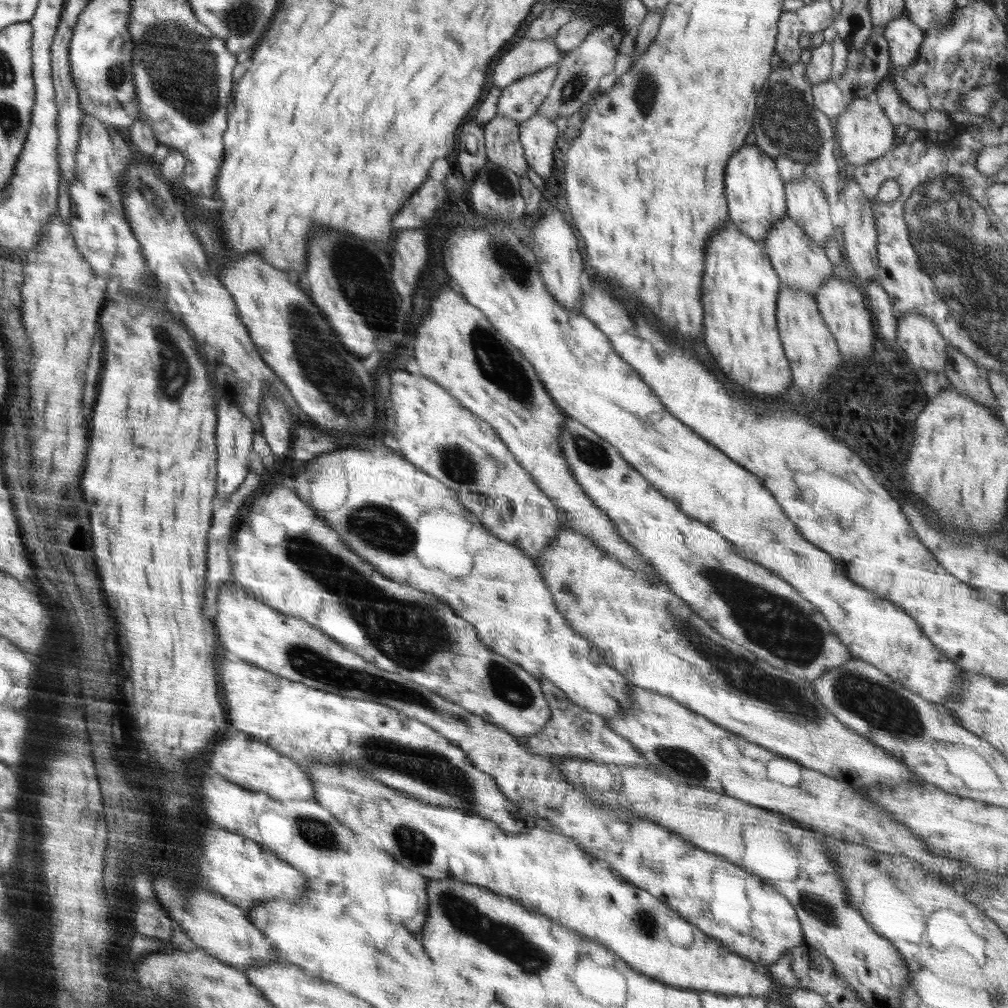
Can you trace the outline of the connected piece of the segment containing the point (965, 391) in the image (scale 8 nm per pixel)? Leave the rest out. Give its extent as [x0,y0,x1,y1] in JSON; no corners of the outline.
[945,343,1002,417]

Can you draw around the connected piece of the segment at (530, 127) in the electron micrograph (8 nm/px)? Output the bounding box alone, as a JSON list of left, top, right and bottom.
[519,116,556,180]

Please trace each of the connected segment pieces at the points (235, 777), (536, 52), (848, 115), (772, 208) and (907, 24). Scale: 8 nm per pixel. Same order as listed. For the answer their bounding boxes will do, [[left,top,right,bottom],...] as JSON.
[[208,729,314,802],[490,38,562,88],[834,97,896,166],[724,144,787,243],[883,14,925,68]]

